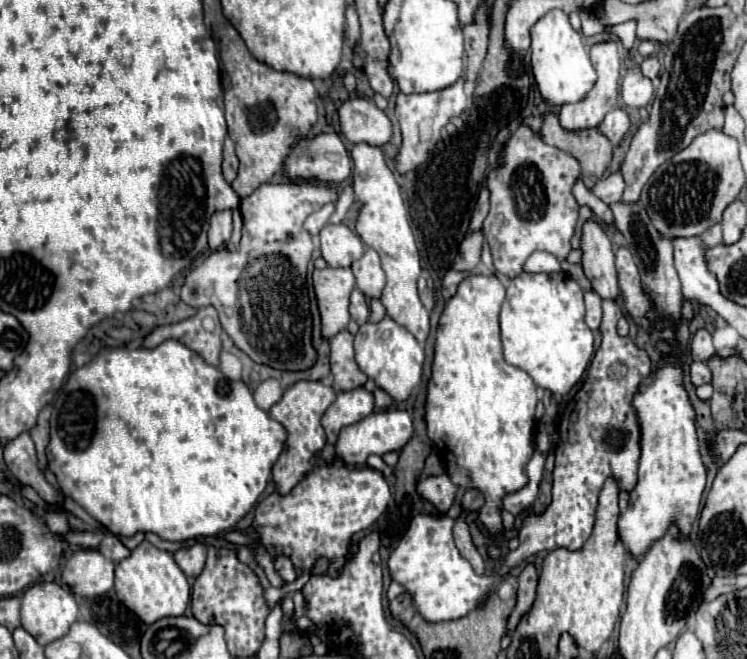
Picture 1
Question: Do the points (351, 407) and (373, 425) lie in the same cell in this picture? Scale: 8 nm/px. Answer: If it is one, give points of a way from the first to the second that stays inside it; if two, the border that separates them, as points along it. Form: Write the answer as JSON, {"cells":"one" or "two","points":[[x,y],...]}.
{"cells":"two","points":[[335,445],[341,429],[360,422],[360,420],[372,415],[373,411],[376,410]]}

